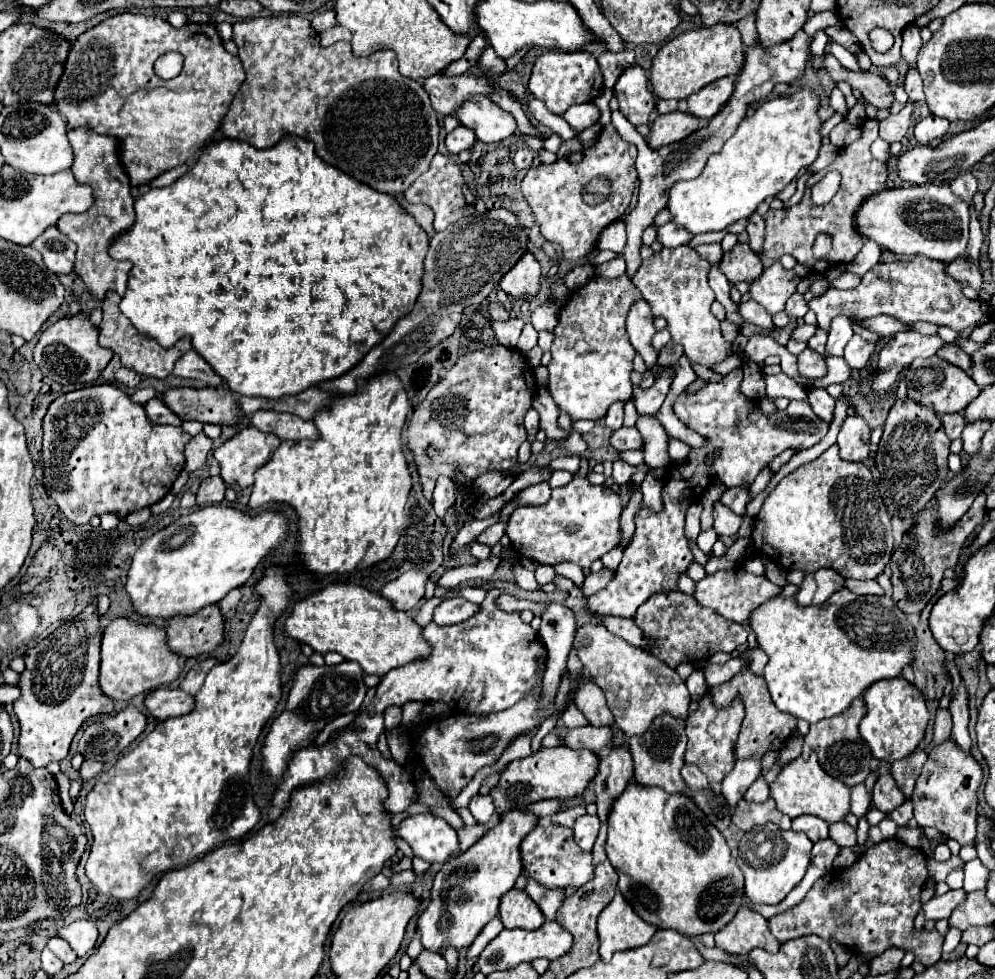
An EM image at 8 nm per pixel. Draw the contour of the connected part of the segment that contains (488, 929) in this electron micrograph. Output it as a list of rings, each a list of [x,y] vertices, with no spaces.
[[[496,916],[494,920],[490,920],[490,922],[482,928],[482,932],[476,936],[474,944],[468,948],[466,956],[468,956],[468,958],[476,958],[476,956],[484,950],[484,946],[486,946],[492,938],[496,938],[496,936],[500,934],[500,930],[502,930],[502,920],[500,920],[500,916]]]

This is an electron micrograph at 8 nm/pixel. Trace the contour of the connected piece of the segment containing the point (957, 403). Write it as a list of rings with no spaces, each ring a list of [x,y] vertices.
[[[936,356],[932,358],[916,358],[912,366],[906,370],[906,382],[908,382],[908,398],[916,400],[918,404],[932,406],[936,414],[944,412],[962,412],[978,394],[978,384],[954,364],[948,364],[946,360],[940,360]]]

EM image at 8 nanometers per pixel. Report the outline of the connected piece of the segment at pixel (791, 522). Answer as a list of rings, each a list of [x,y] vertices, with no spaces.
[[[836,444],[822,452],[816,460],[802,464],[792,474],[784,476],[778,486],[770,490],[762,504],[762,510],[756,516],[752,544],[756,552],[770,556],[770,559],[788,571],[816,572],[818,568],[834,568],[844,578],[856,580],[872,580],[882,574],[894,552],[890,516],[882,504],[878,486],[870,470],[862,462],[842,460]]]

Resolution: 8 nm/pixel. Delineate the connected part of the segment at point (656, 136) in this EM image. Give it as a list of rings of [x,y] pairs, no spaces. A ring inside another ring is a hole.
[[[686,112],[662,114],[662,116],[656,116],[656,120],[650,124],[650,134],[646,142],[650,148],[662,148],[690,136],[698,126],[700,126],[700,120]]]

